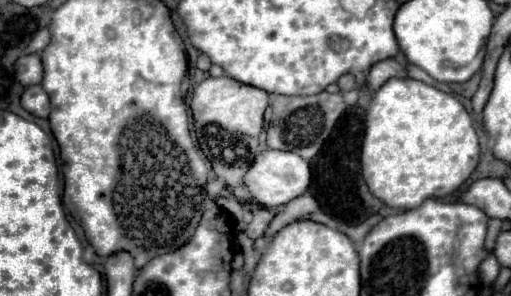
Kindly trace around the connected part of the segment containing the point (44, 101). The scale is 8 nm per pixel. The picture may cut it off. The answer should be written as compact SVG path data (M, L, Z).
M40 84L36 86L28 86L22 94L22 108L28 110L30 114L38 116L38 118L48 118L50 114L50 102L46 92L42 90Z

